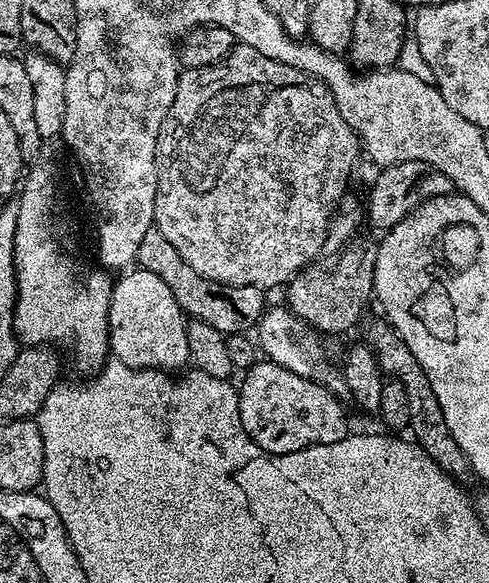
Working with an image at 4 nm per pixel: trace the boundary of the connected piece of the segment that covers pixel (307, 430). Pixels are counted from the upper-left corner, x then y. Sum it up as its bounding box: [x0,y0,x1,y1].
[238,361,350,455]

